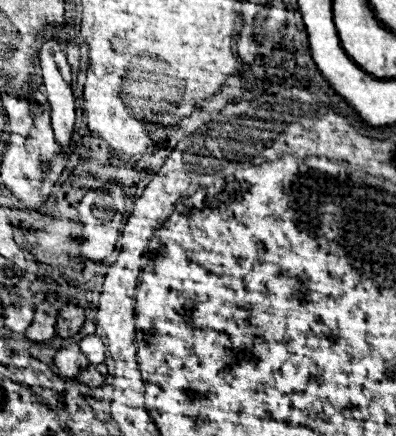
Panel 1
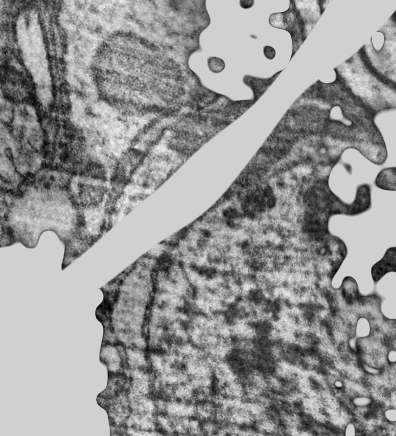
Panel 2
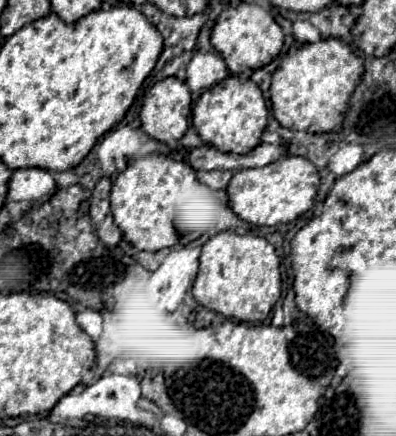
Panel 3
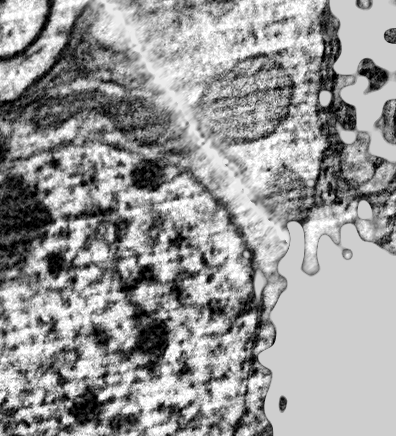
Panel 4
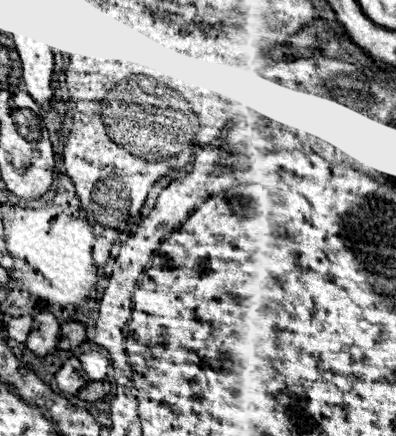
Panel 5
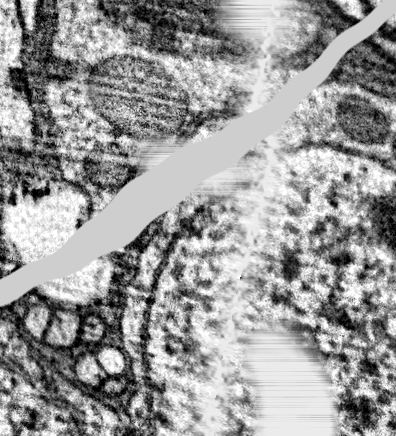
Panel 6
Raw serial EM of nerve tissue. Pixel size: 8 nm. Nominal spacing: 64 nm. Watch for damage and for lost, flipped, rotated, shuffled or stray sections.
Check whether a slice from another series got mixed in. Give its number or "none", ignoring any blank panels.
3

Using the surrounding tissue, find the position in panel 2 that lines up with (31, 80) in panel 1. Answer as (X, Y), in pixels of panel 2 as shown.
(10, 61)

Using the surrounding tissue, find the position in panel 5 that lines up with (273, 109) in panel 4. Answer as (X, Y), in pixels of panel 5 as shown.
(123, 125)

